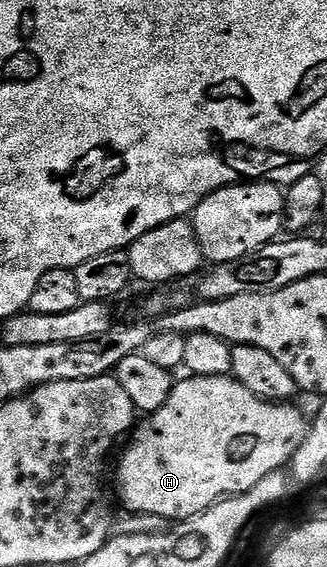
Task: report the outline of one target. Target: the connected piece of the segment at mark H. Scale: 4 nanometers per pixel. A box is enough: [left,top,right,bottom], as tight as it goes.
[119,375,309,523]

